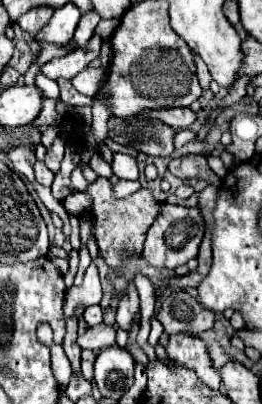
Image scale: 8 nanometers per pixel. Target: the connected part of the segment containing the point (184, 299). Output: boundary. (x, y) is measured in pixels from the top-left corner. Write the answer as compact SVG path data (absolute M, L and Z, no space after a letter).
M174 291L170 293L160 309L156 319L162 323L164 333L174 335L174 333L190 333L198 335L202 331L208 331L214 327L214 313L206 309L198 299L194 297L192 291Z

